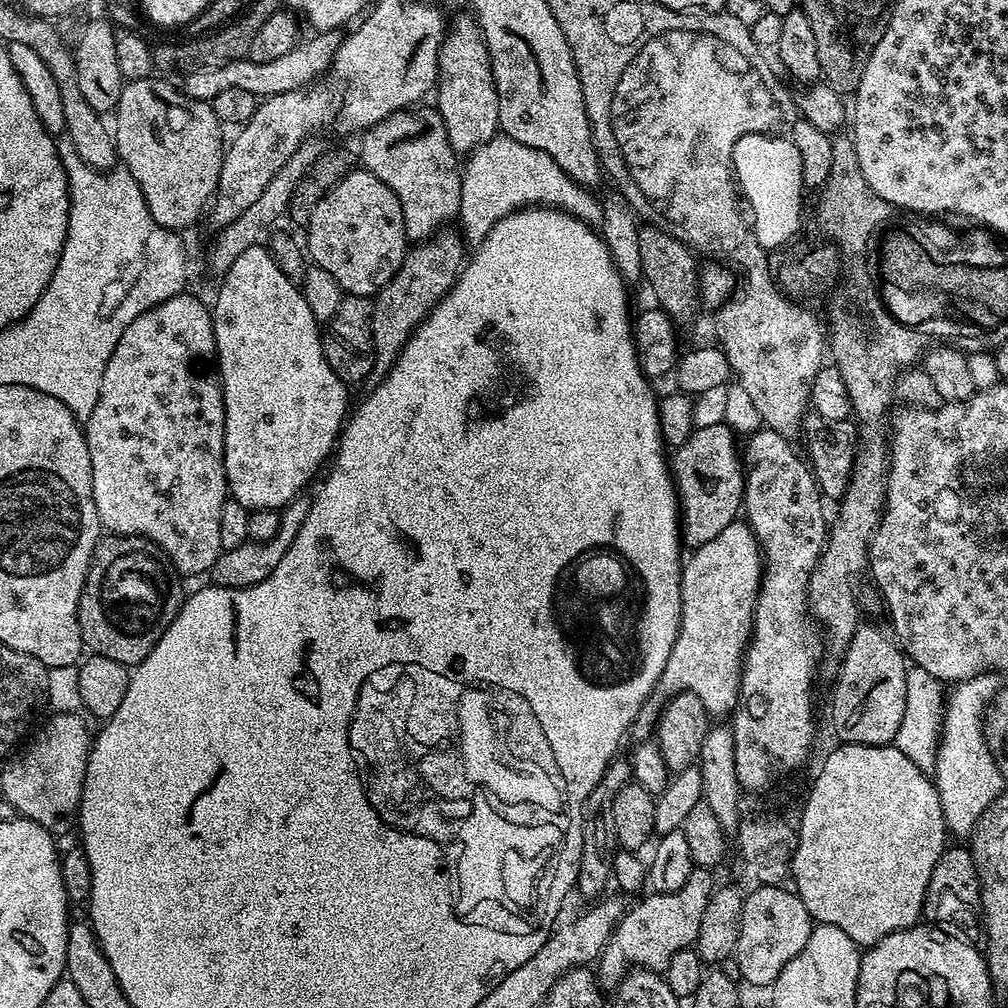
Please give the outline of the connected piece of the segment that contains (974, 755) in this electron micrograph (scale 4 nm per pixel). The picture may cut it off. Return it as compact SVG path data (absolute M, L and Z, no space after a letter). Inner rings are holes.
M991 671L981 672L968 680L961 680L956 688L947 693L944 705L942 727L939 730L939 744L936 750L934 767L934 783L944 815L944 827L956 836L969 837L976 827L978 818L1005 791L1006 781L988 749L984 740L984 725L982 717L988 701L992 699L996 689L1001 687L999 675ZM1000 679L1000 680L999 680ZM936 774L936 776L935 776Z

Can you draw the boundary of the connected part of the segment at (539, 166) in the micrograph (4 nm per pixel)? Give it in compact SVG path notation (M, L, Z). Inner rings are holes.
M498 134L490 142L474 149L467 160L460 178L462 194L458 217L465 241L484 240L499 220L506 218L511 212L517 212L519 208L529 206L562 208L580 220L587 220L593 226L599 225L604 219L601 201L595 200L589 189L575 184L566 174L566 170L562 170L562 166L558 166L558 162L554 162L554 158L550 158L550 154L542 150L522 146L522 142L514 138Z

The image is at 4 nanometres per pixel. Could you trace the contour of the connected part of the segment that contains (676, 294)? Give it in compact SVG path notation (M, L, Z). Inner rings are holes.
M646 224L640 228L638 250L641 251L643 279L648 282L661 311L678 326L690 323L700 307L699 269L693 249L661 228Z

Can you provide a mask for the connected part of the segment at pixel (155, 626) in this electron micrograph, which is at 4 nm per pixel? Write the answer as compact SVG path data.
M101 535L92 551L78 602L78 622L85 649L129 666L140 664L174 622L186 591L168 555L144 536Z

